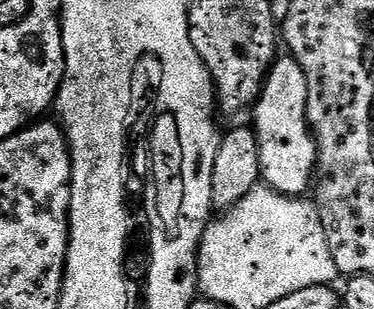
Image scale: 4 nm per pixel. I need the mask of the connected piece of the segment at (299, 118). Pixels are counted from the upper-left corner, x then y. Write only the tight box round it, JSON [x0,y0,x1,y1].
[253,55,315,197]

